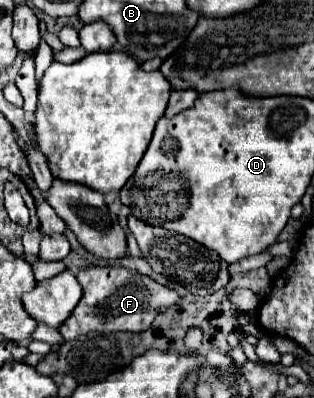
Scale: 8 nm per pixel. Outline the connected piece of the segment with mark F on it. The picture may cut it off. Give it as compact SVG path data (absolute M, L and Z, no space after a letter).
M122 266L84 268L76 274L76 278L82 284L84 294L78 306L74 308L72 316L66 318L66 324L58 328L58 332L62 334L66 342L78 338L80 334L92 332L92 330L96 332L120 332L120 330L142 332L150 328L150 324L154 322L154 316L158 316L162 308L170 308L170 304L176 304L180 300L178 292L154 282L148 276L142 276Z

